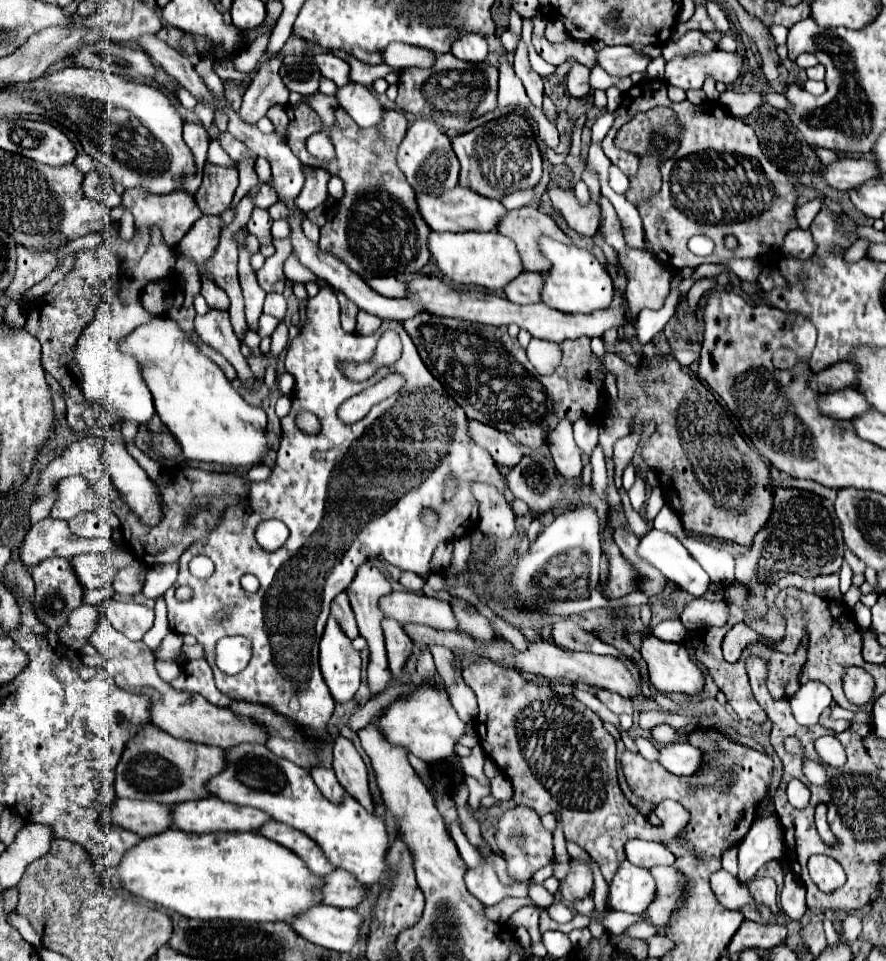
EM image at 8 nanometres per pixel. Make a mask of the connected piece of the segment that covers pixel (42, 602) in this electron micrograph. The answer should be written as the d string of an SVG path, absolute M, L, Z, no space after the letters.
M48 558L36 566L28 566L26 570L32 576L36 588L34 594L36 618L48 628L48 632L58 632L68 624L68 616L72 614L72 610L76 610L82 604L84 590L80 588L76 576L72 576L72 568L68 568L66 558Z

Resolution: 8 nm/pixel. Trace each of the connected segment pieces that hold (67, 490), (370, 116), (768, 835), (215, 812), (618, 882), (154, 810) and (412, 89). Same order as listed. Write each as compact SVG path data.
M70 476L58 482L58 496L48 516L58 520L70 520L78 512L94 510L98 506L102 506L102 502L94 496L88 482L82 476Z
M352 82L348 88L338 88L336 98L340 106L348 110L360 126L376 126L382 122L386 108L378 102L376 94L370 92L366 86Z
M762 814L754 820L750 832L740 842L738 876L740 882L750 880L770 860L784 856L784 830L776 814Z
M202 798L202 800L190 800L182 804L172 804L170 806L170 820L172 824L182 830L182 832L194 832L194 834L206 834L206 832L254 832L260 828L260 824L268 822L270 816L256 810L256 808L246 808L230 802L222 802L218 798Z
M624 860L608 884L606 908L628 914L642 914L644 908L648 908L652 902L652 892L656 892L656 882L652 880L650 872Z
M116 798L114 806L104 810L102 818L108 824L120 826L124 830L132 830L142 838L158 834L170 826L166 806L148 800Z
M436 54L430 68L406 68L400 74L398 82L398 108L412 112L416 116L434 120L446 130L460 132L472 118L478 118L496 108L498 94L498 70L488 62L464 62L456 56Z

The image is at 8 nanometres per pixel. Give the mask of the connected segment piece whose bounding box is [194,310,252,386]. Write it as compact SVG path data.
M210 310L204 316L196 316L194 332L204 344L216 348L224 358L230 360L230 364L236 368L242 382L246 382L248 386L252 384L252 372L248 372L248 364L240 352L240 340L232 330L228 312Z

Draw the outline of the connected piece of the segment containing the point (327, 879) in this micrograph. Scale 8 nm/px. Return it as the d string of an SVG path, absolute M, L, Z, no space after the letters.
M334 870L322 878L322 904L336 906L336 908L354 908L362 896L364 888L358 880L352 880L352 874L344 870Z

